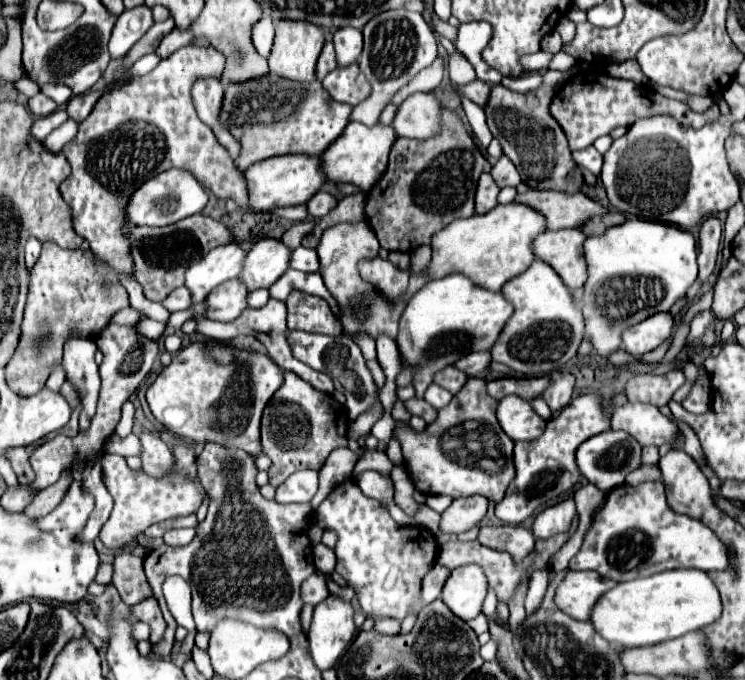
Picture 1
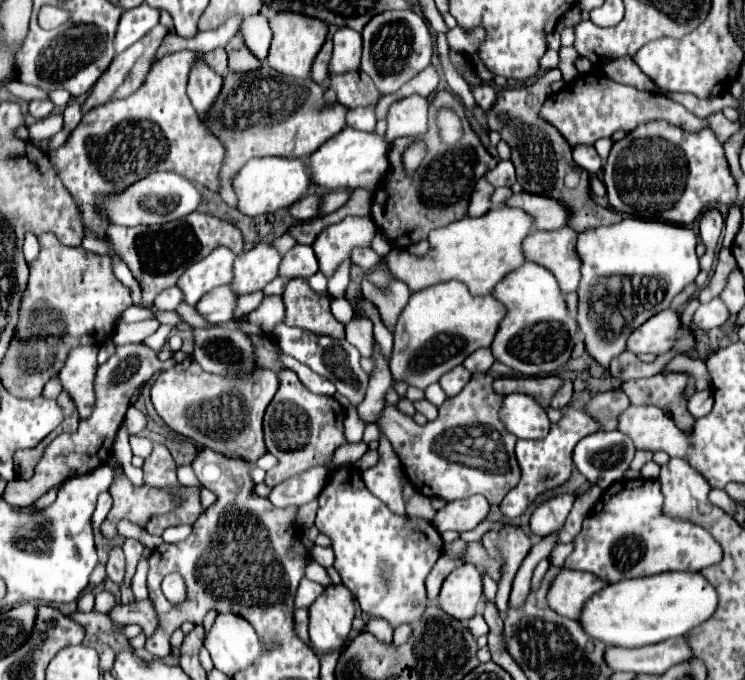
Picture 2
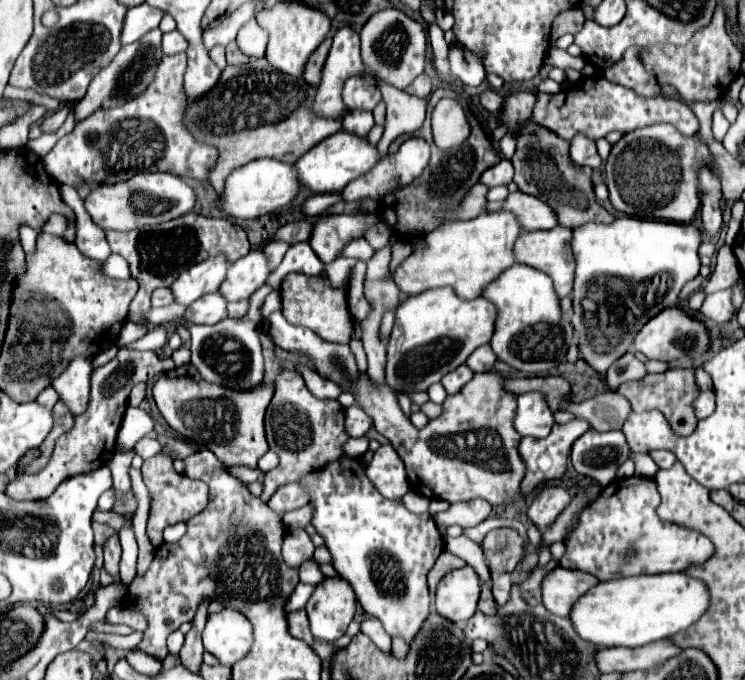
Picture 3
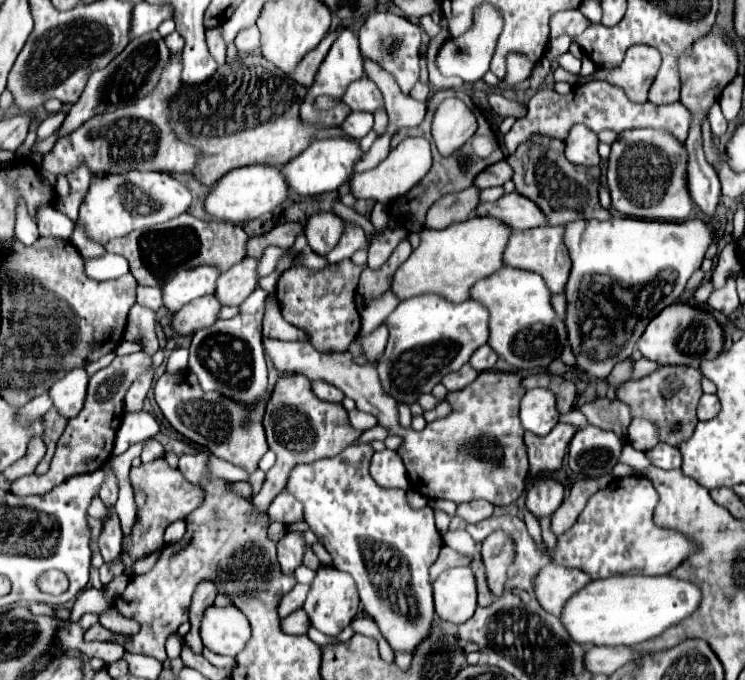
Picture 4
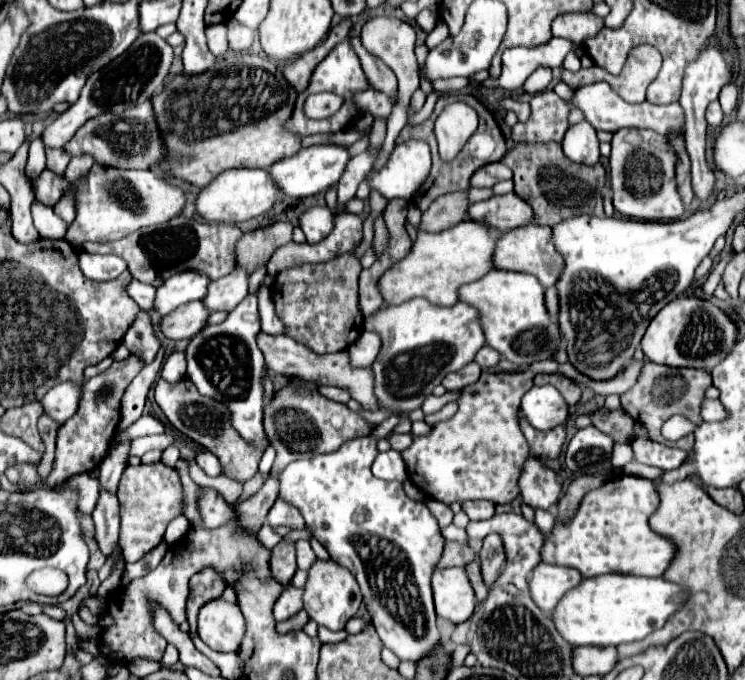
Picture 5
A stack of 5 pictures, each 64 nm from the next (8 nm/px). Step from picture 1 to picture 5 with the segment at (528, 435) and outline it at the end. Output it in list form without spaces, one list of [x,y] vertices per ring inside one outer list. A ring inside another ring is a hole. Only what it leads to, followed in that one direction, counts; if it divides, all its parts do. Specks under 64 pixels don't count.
[[[532,386],[522,398],[522,414],[536,430],[552,430],[568,418],[568,406],[556,388]]]

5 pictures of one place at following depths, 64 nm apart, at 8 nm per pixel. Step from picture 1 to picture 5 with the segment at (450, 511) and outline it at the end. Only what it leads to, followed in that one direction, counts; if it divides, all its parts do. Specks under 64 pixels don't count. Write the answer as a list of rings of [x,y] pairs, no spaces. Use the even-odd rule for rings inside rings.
[[[470,500],[462,504],[462,510],[470,520],[488,520],[494,514],[494,504],[490,500]]]

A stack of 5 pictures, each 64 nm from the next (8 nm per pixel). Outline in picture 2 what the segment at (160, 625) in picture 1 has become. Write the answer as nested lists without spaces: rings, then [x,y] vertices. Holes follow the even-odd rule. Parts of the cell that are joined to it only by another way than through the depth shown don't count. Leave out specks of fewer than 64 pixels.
[[[150,598],[136,600],[128,606],[124,606],[124,604],[116,606],[112,610],[112,618],[120,624],[138,624],[138,626],[142,626],[146,638],[150,638],[158,630],[158,622],[160,622]]]

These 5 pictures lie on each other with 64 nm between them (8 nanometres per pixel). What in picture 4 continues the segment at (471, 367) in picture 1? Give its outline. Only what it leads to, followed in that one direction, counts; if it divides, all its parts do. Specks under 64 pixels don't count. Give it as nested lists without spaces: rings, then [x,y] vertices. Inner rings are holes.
[[[484,344],[484,346],[480,346],[480,348],[472,354],[472,358],[470,358],[468,364],[470,364],[476,372],[484,372],[484,370],[492,370],[494,364],[496,364],[496,360],[498,360],[496,352],[492,352],[492,348],[490,348],[488,344]]]

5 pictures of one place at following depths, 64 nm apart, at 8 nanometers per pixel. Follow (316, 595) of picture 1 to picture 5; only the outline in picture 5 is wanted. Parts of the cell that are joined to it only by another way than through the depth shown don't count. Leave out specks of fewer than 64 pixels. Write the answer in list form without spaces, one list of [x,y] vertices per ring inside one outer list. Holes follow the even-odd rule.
[[[288,586],[276,606],[274,606],[274,618],[276,620],[288,620],[292,618],[298,610],[302,610],[302,594],[304,594],[304,588],[294,588],[294,586]]]

